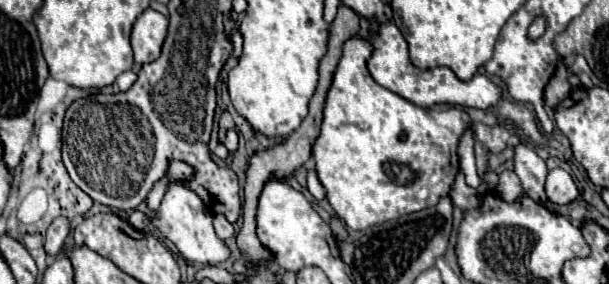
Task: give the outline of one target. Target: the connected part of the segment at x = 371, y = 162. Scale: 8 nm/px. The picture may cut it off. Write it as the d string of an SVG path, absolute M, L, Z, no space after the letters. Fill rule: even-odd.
M354 37L346 41L344 55L338 63L332 87L326 97L322 131L312 149L316 171L332 209L350 229L358 231L432 207L440 197L448 195L458 173L458 139L464 129L470 127L470 119L464 109L422 109L408 99L388 91L386 87L380 87L366 69L366 59L370 53L372 45L366 39Z

